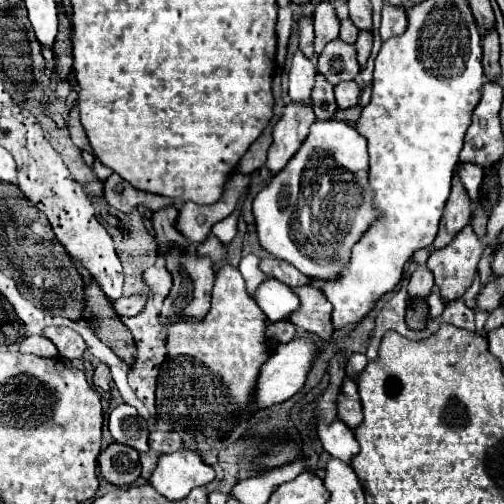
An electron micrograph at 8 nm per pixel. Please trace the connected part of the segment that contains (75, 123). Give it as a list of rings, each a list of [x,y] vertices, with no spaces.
[[[74,106],[74,110],[70,112],[70,118],[68,118],[68,130],[70,130],[70,138],[72,138],[72,142],[80,148],[80,150],[92,150],[90,148],[90,142],[88,142],[88,138],[86,138],[86,132],[84,132],[84,128],[82,128],[82,124],[80,124],[80,116],[78,116],[78,108]]]

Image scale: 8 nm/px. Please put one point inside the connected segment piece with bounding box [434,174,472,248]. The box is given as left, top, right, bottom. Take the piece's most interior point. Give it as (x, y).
(457, 213)

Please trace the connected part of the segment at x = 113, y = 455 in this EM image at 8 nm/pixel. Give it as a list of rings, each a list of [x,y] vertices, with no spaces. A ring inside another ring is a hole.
[[[110,444],[100,456],[98,464],[102,476],[114,486],[128,486],[140,476],[140,460],[138,452],[124,444]]]

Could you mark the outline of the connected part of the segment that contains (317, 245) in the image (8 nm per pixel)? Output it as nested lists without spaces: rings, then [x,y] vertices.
[[[316,120],[310,128],[308,138],[302,142],[300,150],[292,156],[292,160],[288,162],[288,166],[276,174],[270,184],[254,198],[254,218],[256,218],[256,232],[260,238],[260,244],[266,252],[270,252],[274,258],[280,258],[292,266],[296,266],[304,276],[308,276],[310,280],[334,280],[336,276],[340,276],[340,272],[344,272],[350,256],[352,256],[352,246],[356,244],[356,240],[360,240],[360,236],[372,226],[372,220],[378,220],[380,212],[374,206],[374,196],[372,196],[372,188],[368,184],[368,150],[366,150],[366,140],[364,136],[360,136],[360,132],[356,132],[354,126],[350,126],[348,122],[340,122],[340,120]]]

